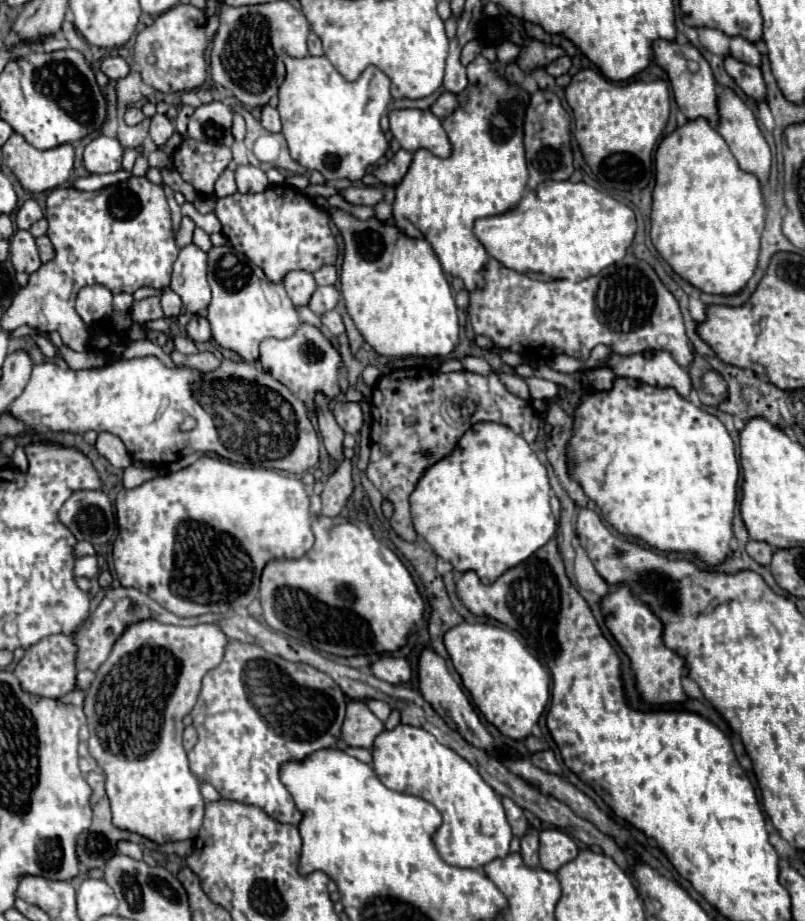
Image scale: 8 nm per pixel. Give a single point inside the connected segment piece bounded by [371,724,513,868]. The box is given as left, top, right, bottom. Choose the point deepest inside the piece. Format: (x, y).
(474, 830)

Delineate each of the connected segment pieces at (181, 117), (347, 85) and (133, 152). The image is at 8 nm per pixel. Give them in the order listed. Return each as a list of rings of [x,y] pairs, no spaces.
[[[182,106],[175,120],[176,130],[184,137],[186,136],[187,124],[192,114],[193,111],[189,111],[189,106]]]
[[[287,56],[283,62],[287,74],[279,86],[277,110],[291,158],[307,170],[319,170],[327,180],[361,180],[367,166],[379,162],[387,152],[379,120],[391,102],[391,80],[379,68],[367,66],[357,80],[349,82],[325,56]]]
[[[139,146],[139,148],[128,149],[123,154],[122,159],[122,169],[126,171],[131,171],[136,159],[142,154],[143,148]]]

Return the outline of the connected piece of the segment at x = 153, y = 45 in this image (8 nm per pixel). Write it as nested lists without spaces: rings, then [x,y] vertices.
[[[177,4],[175,8],[159,14],[151,26],[143,28],[137,34],[133,46],[133,60],[143,76],[143,82],[151,84],[151,88],[163,94],[181,94],[201,88],[207,78],[205,26],[207,14],[203,8],[195,8],[191,4]]]

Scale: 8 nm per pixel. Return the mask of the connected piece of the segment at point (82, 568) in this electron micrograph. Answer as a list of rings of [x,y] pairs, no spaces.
[[[83,556],[75,562],[75,574],[85,576],[85,578],[95,578],[99,574],[99,566],[95,556]]]

